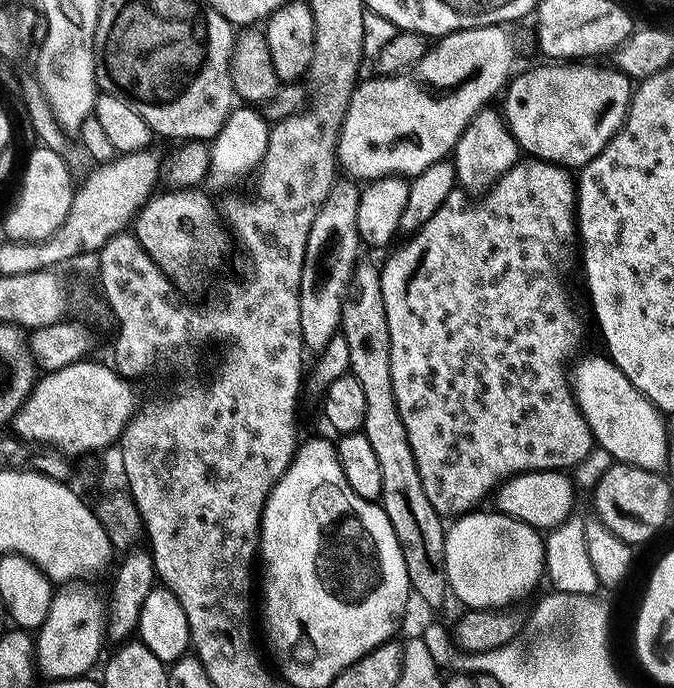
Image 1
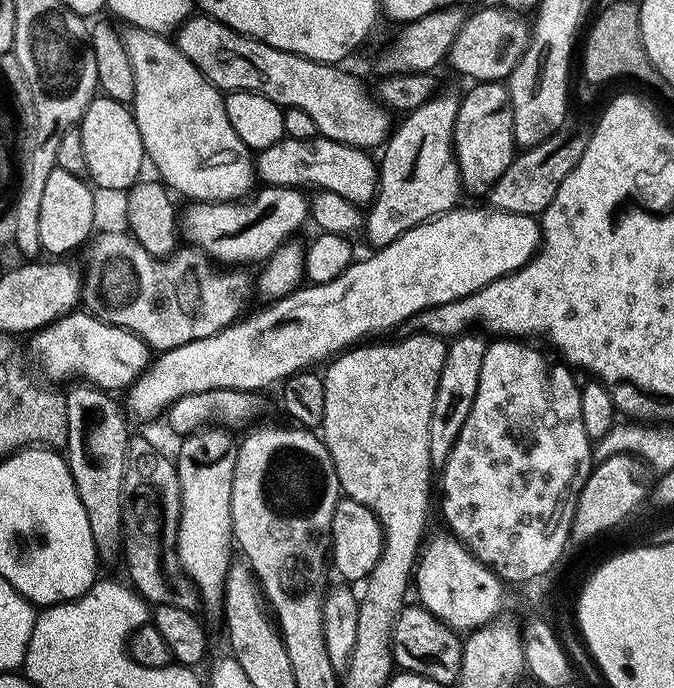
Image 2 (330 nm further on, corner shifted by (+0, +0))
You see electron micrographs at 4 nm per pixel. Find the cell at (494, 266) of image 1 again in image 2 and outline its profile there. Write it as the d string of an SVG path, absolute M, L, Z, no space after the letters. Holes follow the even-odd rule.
M317 134L309 140L287 137L274 142L274 146L255 153L254 163L261 185L300 188L304 184L317 184L317 189L338 194L357 206L368 206L376 194L378 181L377 161L368 156L371 155L363 148L353 148Z

